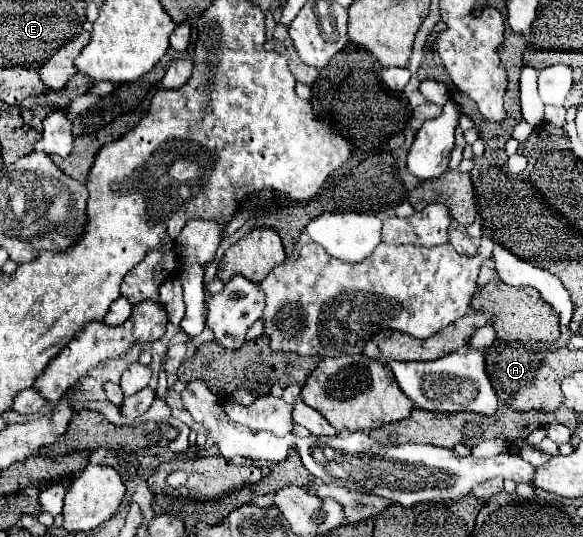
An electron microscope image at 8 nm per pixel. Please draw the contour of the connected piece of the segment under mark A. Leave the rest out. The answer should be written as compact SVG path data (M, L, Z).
M496 341L488 353L488 373L492 379L492 385L500 397L502 403L516 411L530 411L530 409L542 409L542 411L556 411L562 401L562 389L560 381L566 375L552 375L552 359L536 359L536 347L534 343L516 343L508 345L504 341Z

